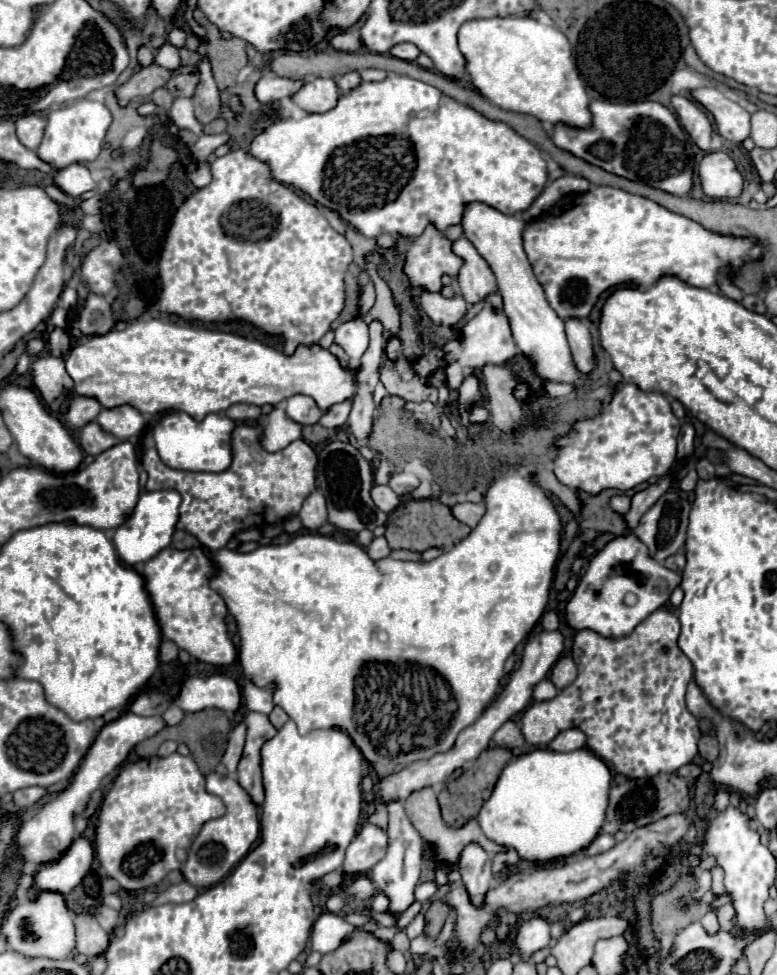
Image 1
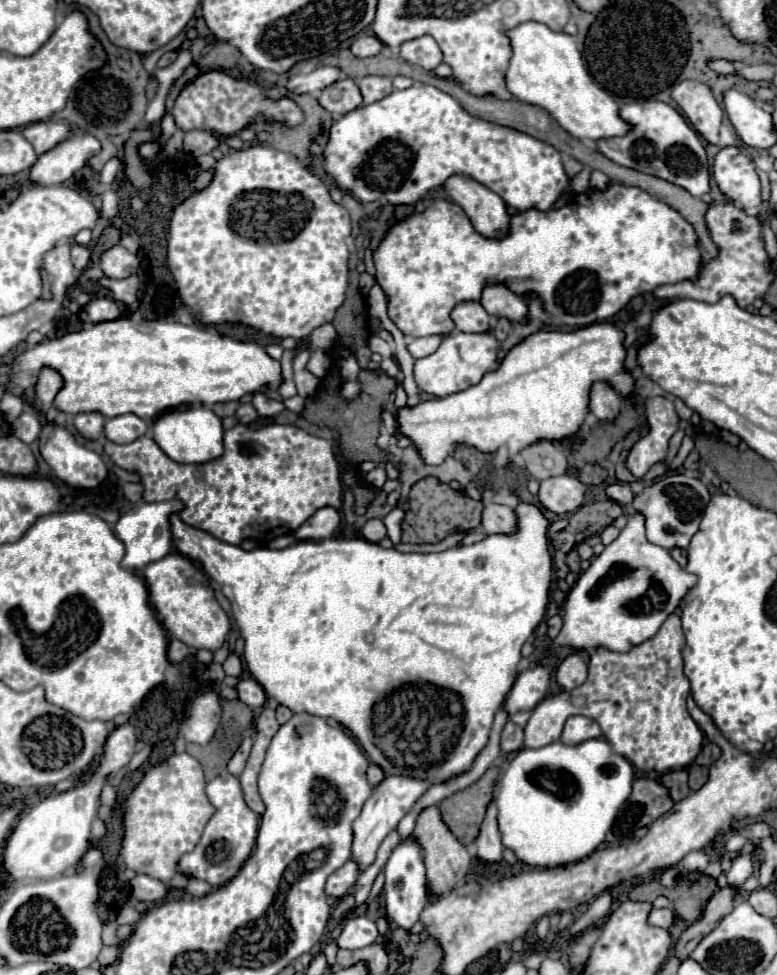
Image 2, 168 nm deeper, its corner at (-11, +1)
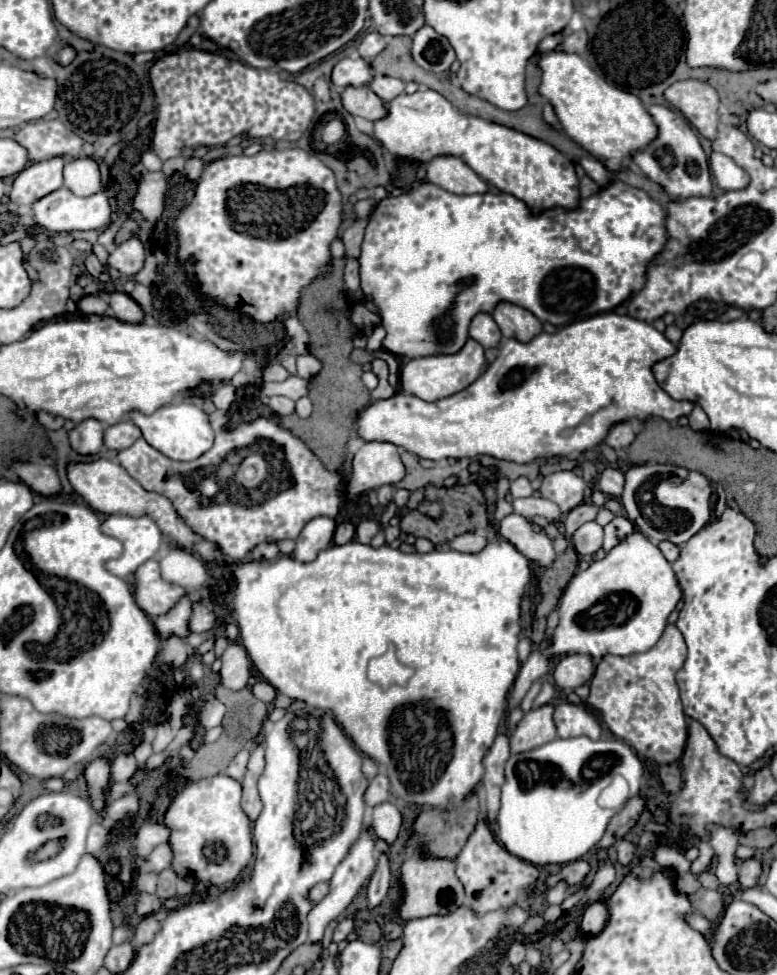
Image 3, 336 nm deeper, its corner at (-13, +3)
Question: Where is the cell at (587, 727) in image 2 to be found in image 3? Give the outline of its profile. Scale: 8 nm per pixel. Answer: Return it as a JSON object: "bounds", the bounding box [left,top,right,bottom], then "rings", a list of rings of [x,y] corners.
{"bounds":[553,703,601,739],"rings":[[[557,703],[553,709],[553,721],[557,727],[557,735],[561,739],[587,735],[591,739],[601,737],[601,723],[599,719],[587,711],[583,705],[573,703]]]}

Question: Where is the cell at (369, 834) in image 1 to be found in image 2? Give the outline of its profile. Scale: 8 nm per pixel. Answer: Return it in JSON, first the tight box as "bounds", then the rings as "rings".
{"bounds":[325,859,359,899],"rings":[[[349,859],[339,871],[335,871],[335,873],[327,879],[327,887],[325,887],[327,895],[337,897],[337,899],[343,897],[343,895],[355,885],[357,875],[359,875],[359,865],[357,865],[353,859]]]}

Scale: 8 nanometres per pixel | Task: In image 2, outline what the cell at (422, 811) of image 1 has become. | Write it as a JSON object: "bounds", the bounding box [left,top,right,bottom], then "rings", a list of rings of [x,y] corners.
{"bounds":[413,805,471,895],"rings":[[[431,805],[427,809],[423,809],[417,815],[415,821],[415,831],[413,837],[419,841],[419,845],[423,847],[425,853],[425,867],[427,867],[427,879],[431,883],[431,891],[435,895],[443,895],[447,893],[451,887],[455,887],[455,883],[463,883],[465,875],[469,871],[469,863],[471,863],[471,855],[467,851],[467,847],[459,841],[459,837],[455,837],[451,833],[451,829],[445,825],[439,807]]]}

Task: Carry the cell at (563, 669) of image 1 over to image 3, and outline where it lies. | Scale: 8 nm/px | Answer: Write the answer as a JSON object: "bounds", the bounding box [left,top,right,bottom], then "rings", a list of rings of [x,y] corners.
{"bounds":[553,655,595,689],"rings":[[[565,655],[555,663],[553,677],[561,689],[575,689],[591,681],[595,673],[593,659],[589,655]]]}

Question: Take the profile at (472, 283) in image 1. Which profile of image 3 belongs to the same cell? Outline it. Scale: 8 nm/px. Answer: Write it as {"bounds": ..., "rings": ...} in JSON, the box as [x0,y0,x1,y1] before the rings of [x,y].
{"bounds":[493,303,541,343],"rings":[[[499,303],[493,311],[493,319],[505,339],[517,339],[521,343],[527,343],[541,333],[541,321],[527,309],[511,303]]]}

